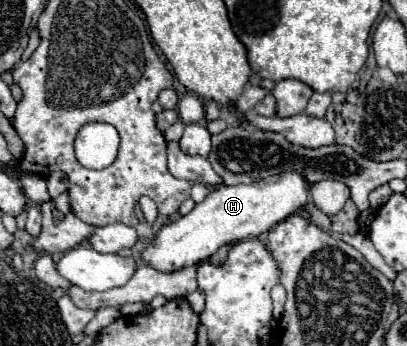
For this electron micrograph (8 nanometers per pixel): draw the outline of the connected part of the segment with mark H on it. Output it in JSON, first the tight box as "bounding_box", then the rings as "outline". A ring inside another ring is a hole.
{"bounding_box":[140,172,310,272],"outline":[[[282,172],[254,184],[212,188],[210,194],[186,216],[162,226],[156,238],[142,250],[140,258],[158,272],[174,272],[196,264],[202,258],[212,256],[224,244],[268,232],[278,220],[284,220],[290,212],[296,212],[308,202],[308,188],[310,184],[302,180],[300,172]]]}

